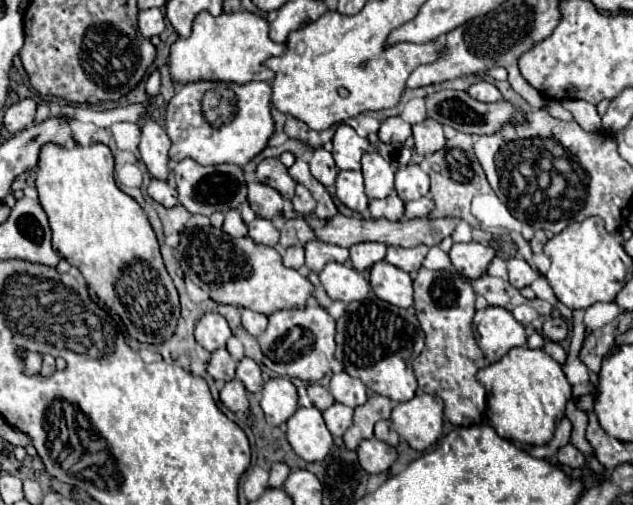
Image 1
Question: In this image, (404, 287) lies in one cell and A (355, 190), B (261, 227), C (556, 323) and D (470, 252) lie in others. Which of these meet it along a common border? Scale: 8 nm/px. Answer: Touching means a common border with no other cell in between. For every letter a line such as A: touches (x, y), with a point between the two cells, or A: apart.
A: apart
B: apart
C: apart
D: apart

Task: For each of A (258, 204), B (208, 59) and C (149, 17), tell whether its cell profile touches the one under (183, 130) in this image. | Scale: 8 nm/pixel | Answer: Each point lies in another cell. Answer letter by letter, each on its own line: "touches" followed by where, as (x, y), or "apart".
A: apart
B: touches (225, 82)
C: apart

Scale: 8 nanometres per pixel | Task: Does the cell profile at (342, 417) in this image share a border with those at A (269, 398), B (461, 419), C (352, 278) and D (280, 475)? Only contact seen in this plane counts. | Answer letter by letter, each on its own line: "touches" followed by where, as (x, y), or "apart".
A: apart
B: apart
C: apart
D: apart

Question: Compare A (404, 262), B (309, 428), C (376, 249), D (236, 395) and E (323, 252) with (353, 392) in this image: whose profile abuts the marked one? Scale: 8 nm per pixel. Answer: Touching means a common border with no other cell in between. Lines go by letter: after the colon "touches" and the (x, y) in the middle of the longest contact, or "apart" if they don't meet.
A: apart
B: apart
C: apart
D: apart
E: apart

